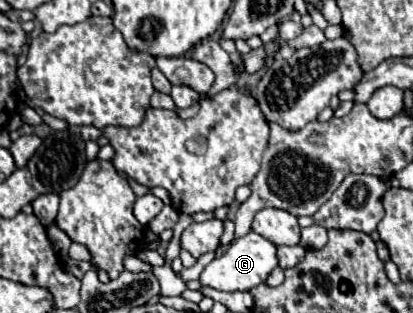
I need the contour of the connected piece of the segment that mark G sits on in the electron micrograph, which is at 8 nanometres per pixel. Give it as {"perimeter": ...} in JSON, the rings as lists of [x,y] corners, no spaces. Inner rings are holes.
{"perimeter":[[[247,233],[245,237],[235,239],[229,249],[215,257],[201,273],[199,281],[201,285],[219,289],[219,291],[251,291],[253,287],[257,287],[259,283],[263,283],[267,279],[267,275],[277,267],[277,255],[275,255],[275,245],[271,241],[267,241],[265,237],[257,235],[257,233]]]}

